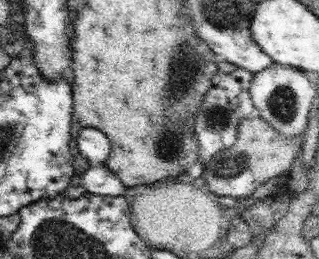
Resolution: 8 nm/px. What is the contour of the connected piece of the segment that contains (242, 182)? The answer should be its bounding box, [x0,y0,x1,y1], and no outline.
[201,115,301,198]

